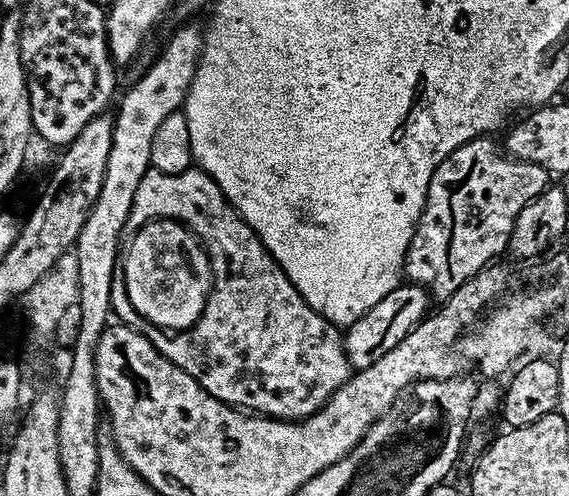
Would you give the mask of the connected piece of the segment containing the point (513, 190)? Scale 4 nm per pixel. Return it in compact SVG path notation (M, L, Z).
M487 135L467 140L436 167L430 178L424 209L404 259L407 279L427 288L429 297L436 299L437 296L440 302L449 300L465 282L493 263L500 251L503 253L507 249L514 222L518 214L522 214L522 206L538 198L548 187L550 174L542 166L513 160Z

